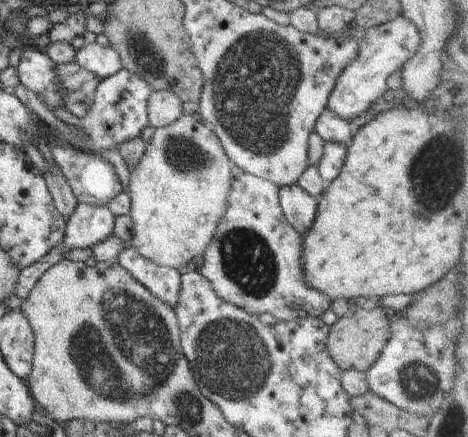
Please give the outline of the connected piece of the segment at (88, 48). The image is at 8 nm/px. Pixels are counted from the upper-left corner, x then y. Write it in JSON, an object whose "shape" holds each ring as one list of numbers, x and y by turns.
{"shape":[[89,43,76,52,75,62,95,74,99,80,109,78,123,69,123,62,119,54,111,47,104,47,99,43]]}

